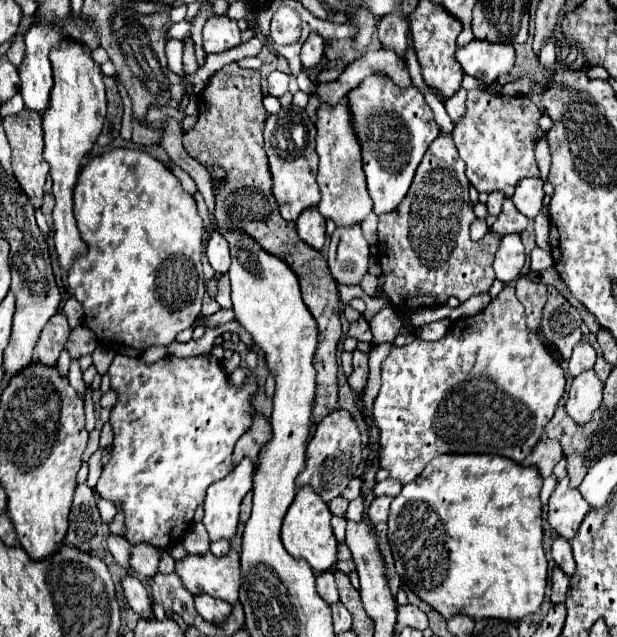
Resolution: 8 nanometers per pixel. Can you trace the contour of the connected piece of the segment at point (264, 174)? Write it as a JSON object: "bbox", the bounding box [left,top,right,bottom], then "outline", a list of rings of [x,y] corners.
{"bbox":[184,63,340,423],"outline":[[[228,63],[216,71],[198,101],[196,125],[184,133],[186,153],[206,167],[220,167],[226,171],[224,181],[216,193],[216,225],[224,235],[228,231],[242,231],[250,235],[266,253],[282,259],[296,273],[302,289],[302,299],[314,315],[320,329],[320,343],[316,349],[314,367],[318,371],[318,393],[312,413],[312,423],[320,423],[328,411],[338,407],[338,365],[336,347],[340,341],[340,299],[338,285],[332,279],[326,259],[312,247],[308,247],[296,231],[290,231],[290,223],[282,219],[278,203],[272,195],[272,171],[264,151],[264,127],[268,113],[262,105],[262,77],[258,71],[242,69],[238,63]]]}

